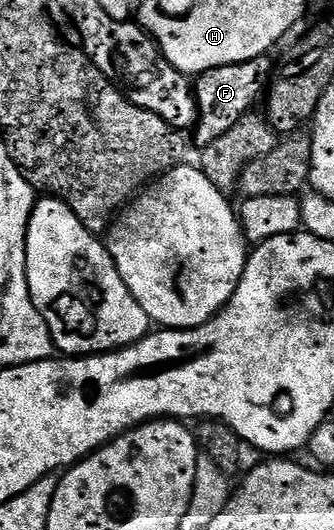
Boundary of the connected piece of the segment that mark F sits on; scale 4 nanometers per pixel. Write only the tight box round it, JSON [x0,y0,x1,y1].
[193,55,273,149]

